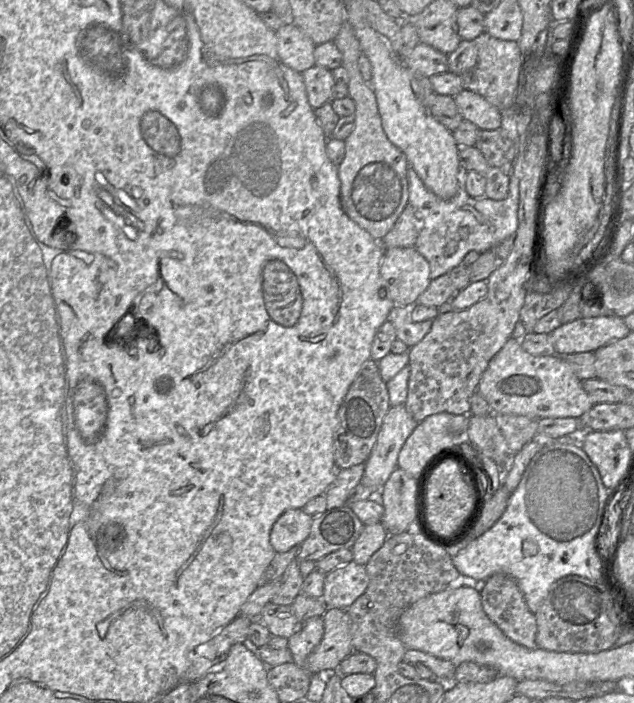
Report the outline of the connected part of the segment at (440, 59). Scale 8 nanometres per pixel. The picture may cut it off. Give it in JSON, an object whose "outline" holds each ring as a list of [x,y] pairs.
{"outline":[[[421,42],[402,60],[410,70],[425,77],[449,71],[448,55]]]}

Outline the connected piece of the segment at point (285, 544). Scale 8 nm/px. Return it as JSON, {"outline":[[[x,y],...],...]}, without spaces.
{"outline":[[[302,509],[285,511],[270,532],[270,543],[277,553],[289,551],[300,545],[310,534],[314,517],[306,514]]]}

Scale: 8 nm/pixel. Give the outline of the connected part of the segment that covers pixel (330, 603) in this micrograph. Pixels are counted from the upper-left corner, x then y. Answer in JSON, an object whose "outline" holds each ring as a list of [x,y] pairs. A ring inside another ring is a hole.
{"outline":[[[352,561],[326,574],[322,600],[327,608],[347,609],[366,591],[369,576],[365,566]]]}

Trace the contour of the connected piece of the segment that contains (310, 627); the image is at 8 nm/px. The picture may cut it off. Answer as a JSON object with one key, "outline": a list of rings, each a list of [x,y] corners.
{"outline":[[[323,616],[305,621],[301,631],[288,638],[288,649],[297,666],[305,668],[305,662],[311,652],[319,645],[324,635]]]}

